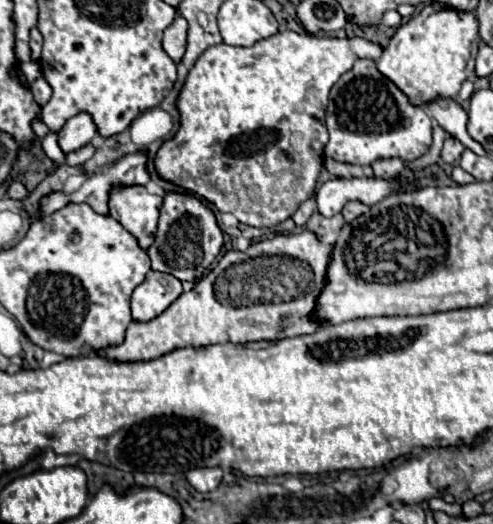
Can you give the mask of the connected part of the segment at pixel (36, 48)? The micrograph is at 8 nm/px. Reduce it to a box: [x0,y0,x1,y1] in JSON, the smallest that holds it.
[29,28,43,62]

